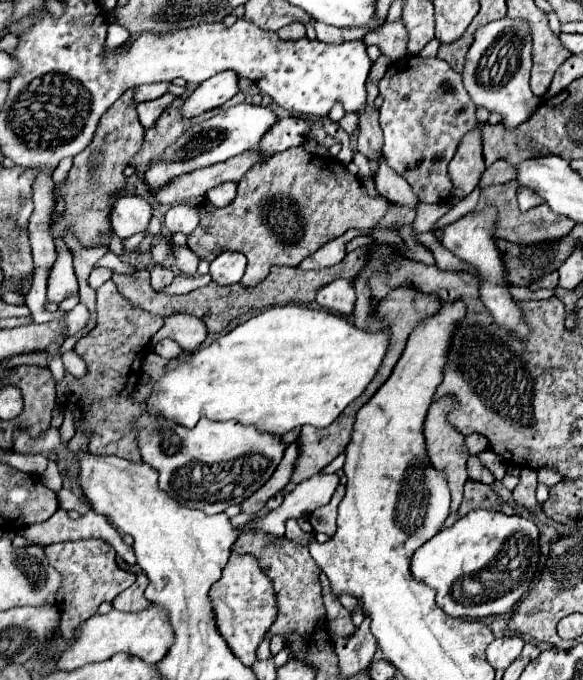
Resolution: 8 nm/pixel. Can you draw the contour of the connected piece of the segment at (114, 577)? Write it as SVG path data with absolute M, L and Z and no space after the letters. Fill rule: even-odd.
M78 540L78 542L58 542L44 548L48 562L62 574L62 586L56 594L56 602L62 610L60 634L66 642L72 640L78 624L86 622L98 612L102 602L112 602L122 590L134 584L136 574L118 568L114 548L104 540Z

